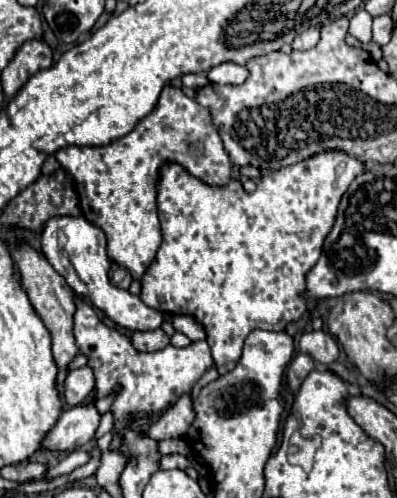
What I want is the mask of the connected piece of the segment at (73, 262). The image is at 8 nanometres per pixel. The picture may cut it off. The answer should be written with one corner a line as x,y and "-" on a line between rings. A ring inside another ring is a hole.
52,217
42,231
42,253
48,263
66,279
76,295
90,299
94,309
108,313
108,319
128,331
154,331
162,325
162,313
146,307
140,297
130,295
110,283
110,257
106,253
106,235
100,227
86,221
84,217

